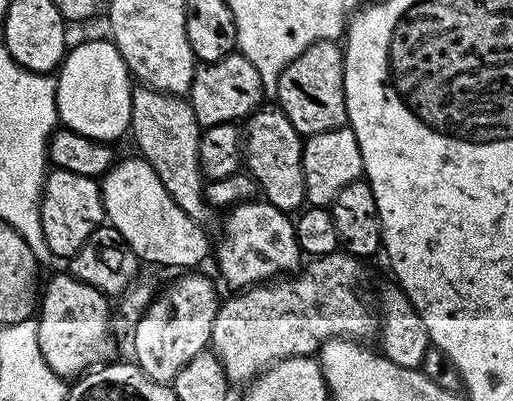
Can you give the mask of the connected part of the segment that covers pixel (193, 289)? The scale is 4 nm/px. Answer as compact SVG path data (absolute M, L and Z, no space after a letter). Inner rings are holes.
M183 273L167 288L160 290L147 311L134 320L135 356L133 362L147 376L158 383L174 384L177 373L197 357L197 353L208 350L213 333L214 317L219 311L221 296L215 287L199 273Z

